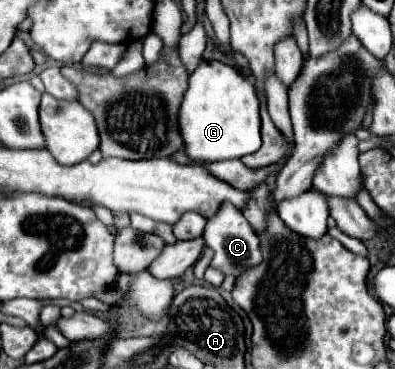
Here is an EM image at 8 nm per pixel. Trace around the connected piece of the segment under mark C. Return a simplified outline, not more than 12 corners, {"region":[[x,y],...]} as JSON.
{"region":[[224,203],[208,219],[212,267],[238,277],[262,261],[260,239]]}

